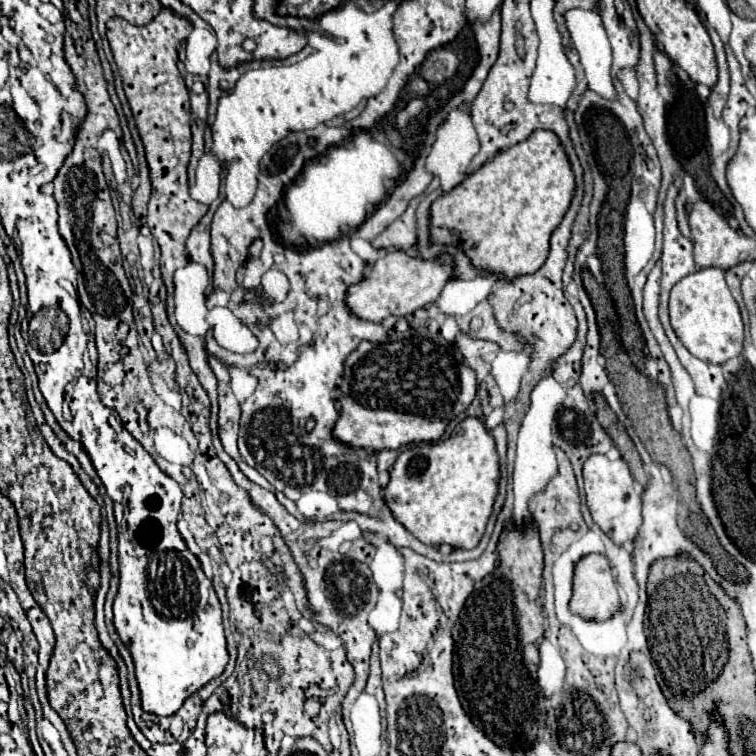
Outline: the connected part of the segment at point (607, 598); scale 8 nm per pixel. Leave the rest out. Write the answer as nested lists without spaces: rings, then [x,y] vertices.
[[[588,554],[580,558],[574,566],[574,588],[572,588],[572,600],[570,610],[582,618],[590,620],[606,620],[620,608],[620,594],[618,586],[612,578],[612,568],[602,554]]]

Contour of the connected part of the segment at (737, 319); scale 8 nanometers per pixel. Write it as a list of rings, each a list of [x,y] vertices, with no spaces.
[[[700,268],[674,284],[670,292],[670,322],[682,344],[700,360],[722,364],[738,356],[742,350],[742,316],[726,286],[722,268]]]

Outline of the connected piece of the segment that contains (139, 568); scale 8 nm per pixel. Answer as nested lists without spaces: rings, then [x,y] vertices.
[[[158,466],[142,476],[140,474],[136,476],[136,472],[126,468],[124,480],[126,486],[130,486],[130,492],[124,490],[122,498],[110,496],[113,503],[116,500],[116,504],[120,504],[120,508],[116,508],[116,516],[122,522],[126,520],[126,532],[128,532],[128,536],[124,536],[122,532],[118,534],[120,588],[114,600],[114,626],[134,658],[142,710],[158,716],[172,716],[188,696],[192,696],[210,680],[220,676],[228,664],[228,650],[222,628],[222,610],[218,596],[212,588],[212,582],[204,576],[198,558],[186,548],[186,542],[176,530],[176,518],[180,514],[180,502],[182,502],[180,486]]]

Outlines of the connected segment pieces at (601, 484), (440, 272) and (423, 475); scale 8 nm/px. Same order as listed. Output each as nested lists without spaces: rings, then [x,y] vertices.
[[[594,454],[594,456],[590,456],[590,460],[586,460],[582,474],[584,474],[586,504],[592,514],[592,520],[616,544],[630,548],[632,540],[638,534],[638,528],[642,524],[642,514],[640,514],[640,494],[634,490],[634,478],[628,470],[628,464],[622,458],[608,460],[602,454]]]
[[[392,250],[382,254],[372,272],[358,284],[352,284],[346,292],[346,308],[352,316],[368,322],[382,322],[388,316],[406,316],[416,308],[432,304],[444,284],[452,276],[452,260],[440,256],[436,262],[424,262],[420,258],[410,258],[402,250]]]
[[[464,418],[448,440],[422,442],[402,452],[384,488],[392,516],[424,544],[474,548],[492,514],[498,492],[498,456],[490,432],[478,418]]]

